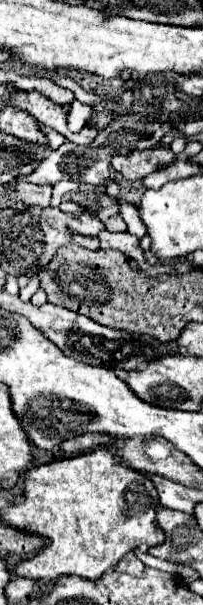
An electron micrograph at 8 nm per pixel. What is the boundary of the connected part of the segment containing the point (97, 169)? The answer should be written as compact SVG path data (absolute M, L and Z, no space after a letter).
M114 121L108 129L100 131L98 137L94 139L94 143L90 145L74 145L74 143L64 143L60 145L56 151L50 151L48 157L36 167L36 171L32 175L19 175L17 179L22 179L30 183L36 183L36 185L54 185L62 179L70 179L70 181L78 181L78 183L88 183L88 185L94 185L94 187L104 187L106 181L110 179L112 175L112 167L110 167L110 159L114 155L126 155L134 149L148 149L148 147L154 147L170 129L172 121L152 121L152 123L146 123L146 121L128 121L128 123L120 123L120 121Z

